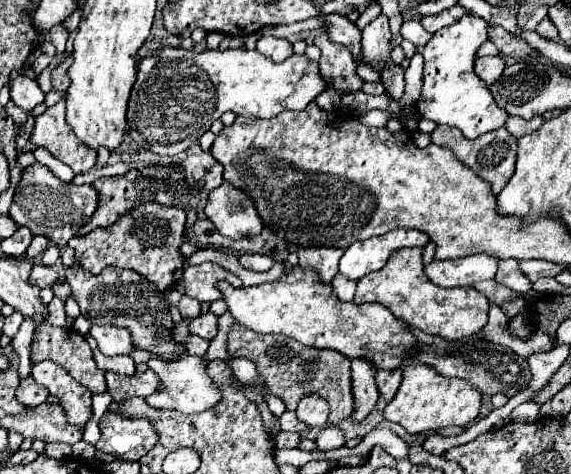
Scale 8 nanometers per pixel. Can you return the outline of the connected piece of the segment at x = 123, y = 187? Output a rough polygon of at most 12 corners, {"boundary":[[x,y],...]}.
{"boundary":[[211,153],[93,183],[89,223],[107,227],[143,203],[205,211],[223,183]]}

